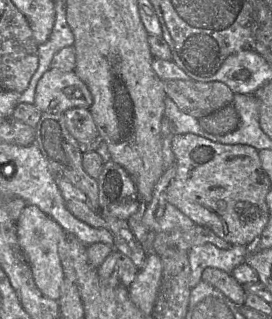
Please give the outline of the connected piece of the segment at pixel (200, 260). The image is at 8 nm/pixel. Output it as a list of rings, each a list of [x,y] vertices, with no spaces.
[[[211,243],[195,246],[188,251],[191,268],[189,286],[192,289],[202,281],[202,273],[206,268],[217,268],[227,273],[244,263],[251,248],[246,245],[232,245],[229,249],[219,249]]]

